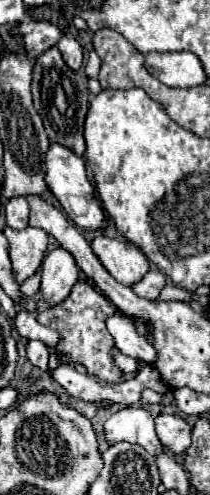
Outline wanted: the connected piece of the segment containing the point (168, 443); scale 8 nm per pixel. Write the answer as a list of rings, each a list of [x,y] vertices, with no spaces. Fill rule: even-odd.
[[[159,414],[155,418],[155,430],[163,448],[175,456],[183,456],[191,446],[191,426],[183,418]]]

